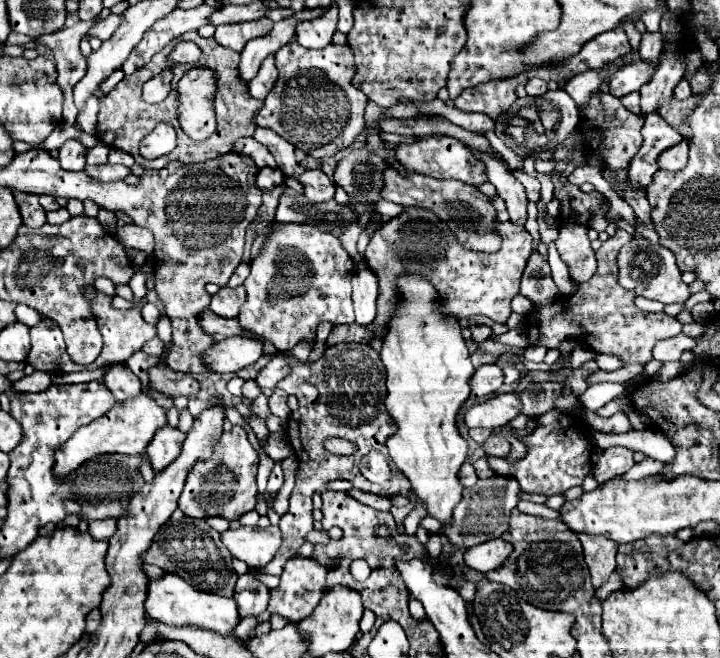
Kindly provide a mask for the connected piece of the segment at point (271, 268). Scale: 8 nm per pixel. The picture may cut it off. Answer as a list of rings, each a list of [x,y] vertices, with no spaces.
[[[273,222],[269,224],[269,228],[275,228],[275,236],[267,240],[267,248],[263,248],[263,256],[259,256],[259,260],[253,260],[251,274],[243,282],[247,300],[241,306],[239,324],[247,332],[253,332],[255,336],[271,340],[279,350],[291,350],[301,340],[313,342],[317,326],[321,322],[351,324],[355,320],[351,306],[351,278],[355,274],[355,264],[341,248],[339,238],[329,232],[321,232],[309,224]]]

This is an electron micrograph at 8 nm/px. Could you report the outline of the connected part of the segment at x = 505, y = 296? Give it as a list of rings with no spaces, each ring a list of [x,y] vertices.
[[[405,208],[401,216],[385,222],[377,232],[373,232],[365,252],[369,268],[379,278],[377,320],[369,326],[357,326],[357,324],[334,326],[325,344],[327,346],[335,346],[341,342],[369,344],[373,334],[383,336],[383,332],[387,330],[387,320],[391,320],[391,312],[395,310],[395,302],[399,302],[395,282],[403,274],[425,276],[439,290],[445,312],[457,318],[487,316],[495,322],[505,324],[511,314],[511,300],[519,294],[521,274],[531,256],[533,240],[523,226],[511,222],[501,222],[499,232],[503,232],[503,248],[497,254],[483,256],[481,252],[471,252],[461,248],[461,244],[455,240],[455,234],[449,232],[447,224],[443,224],[433,212],[427,212],[425,208]]]

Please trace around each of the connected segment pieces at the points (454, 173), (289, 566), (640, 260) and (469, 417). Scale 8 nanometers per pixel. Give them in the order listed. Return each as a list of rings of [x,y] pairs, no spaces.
[[[425,136],[415,144],[399,144],[397,160],[401,166],[431,178],[455,178],[473,186],[481,186],[483,182],[487,182],[485,164],[465,144],[449,136]]]
[[[295,556],[287,560],[281,584],[271,590],[269,612],[281,614],[291,622],[299,622],[315,610],[323,596],[325,568],[311,558]]]
[[[633,238],[629,244],[625,244],[617,254],[617,282],[623,284],[623,288],[633,290],[639,296],[645,296],[649,300],[657,300],[661,304],[685,304],[689,298],[687,284],[681,282],[679,268],[675,266],[675,256],[667,252],[667,248],[659,244],[651,244],[645,238]]]
[[[499,394],[465,412],[467,428],[499,428],[519,414],[517,394]]]

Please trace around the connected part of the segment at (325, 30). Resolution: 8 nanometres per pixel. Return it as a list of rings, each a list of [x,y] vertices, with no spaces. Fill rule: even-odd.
[[[333,2],[331,10],[327,10],[325,16],[321,16],[319,20],[299,24],[297,42],[303,48],[313,48],[313,50],[325,48],[327,44],[331,44],[335,26],[337,26],[337,2]]]

